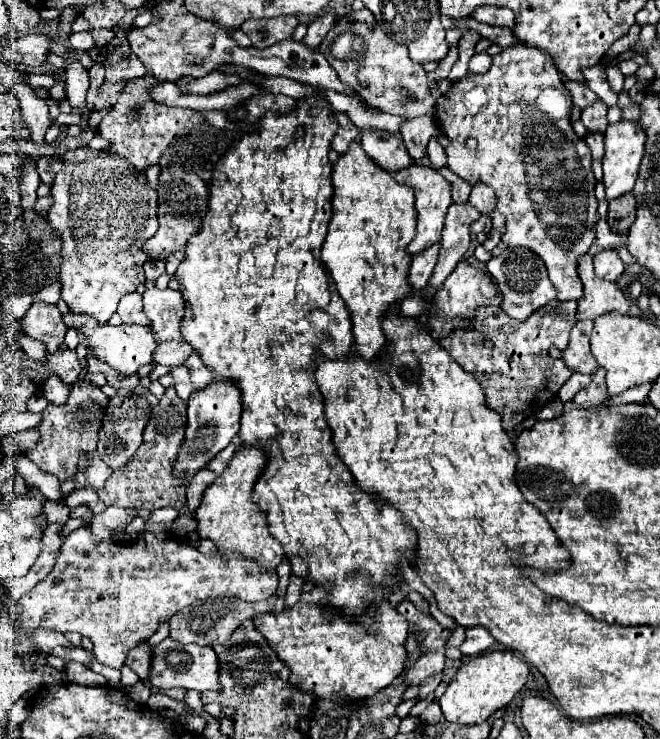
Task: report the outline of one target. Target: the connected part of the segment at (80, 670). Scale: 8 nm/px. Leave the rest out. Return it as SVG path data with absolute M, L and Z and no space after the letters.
M67 662L65 674L67 674L67 680L75 684L85 684L85 686L105 686L107 684L107 680L101 674L95 674L93 670L77 662Z

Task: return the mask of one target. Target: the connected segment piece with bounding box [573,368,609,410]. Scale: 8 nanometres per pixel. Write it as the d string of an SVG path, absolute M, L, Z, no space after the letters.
M599 368L593 374L593 380L589 386L585 386L583 390L579 390L573 398L573 402L577 402L581 408L591 410L591 408L601 408L605 404L605 400L609 400L607 394L607 384L605 384L605 370Z

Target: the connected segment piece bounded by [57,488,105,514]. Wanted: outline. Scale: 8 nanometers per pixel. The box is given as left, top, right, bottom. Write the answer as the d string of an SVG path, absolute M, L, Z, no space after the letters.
M79 488L73 490L67 498L63 494L57 494L57 500L63 500L69 508L77 508L77 506L87 506L93 514L101 514L105 510L105 504L99 500L97 492L93 488Z

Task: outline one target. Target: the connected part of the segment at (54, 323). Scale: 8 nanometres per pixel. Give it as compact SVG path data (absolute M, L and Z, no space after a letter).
M33 302L23 316L23 332L35 340L41 340L51 354L63 344L67 328L63 328L61 312L55 304Z

